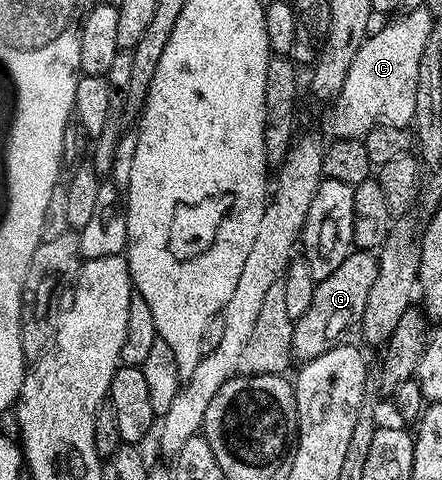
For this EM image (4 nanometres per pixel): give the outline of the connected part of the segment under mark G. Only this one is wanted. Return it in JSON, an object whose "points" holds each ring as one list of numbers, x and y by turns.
{"points":[[357,249,349,254,343,263,327,279,317,282,315,295,311,295,311,307,303,311,303,315,293,323,294,335,291,338,292,356,304,363,323,355,342,340,341,337,349,328,360,322,367,307,367,295,371,295,371,287,375,287,375,275,379,275,379,260,376,252]]}

